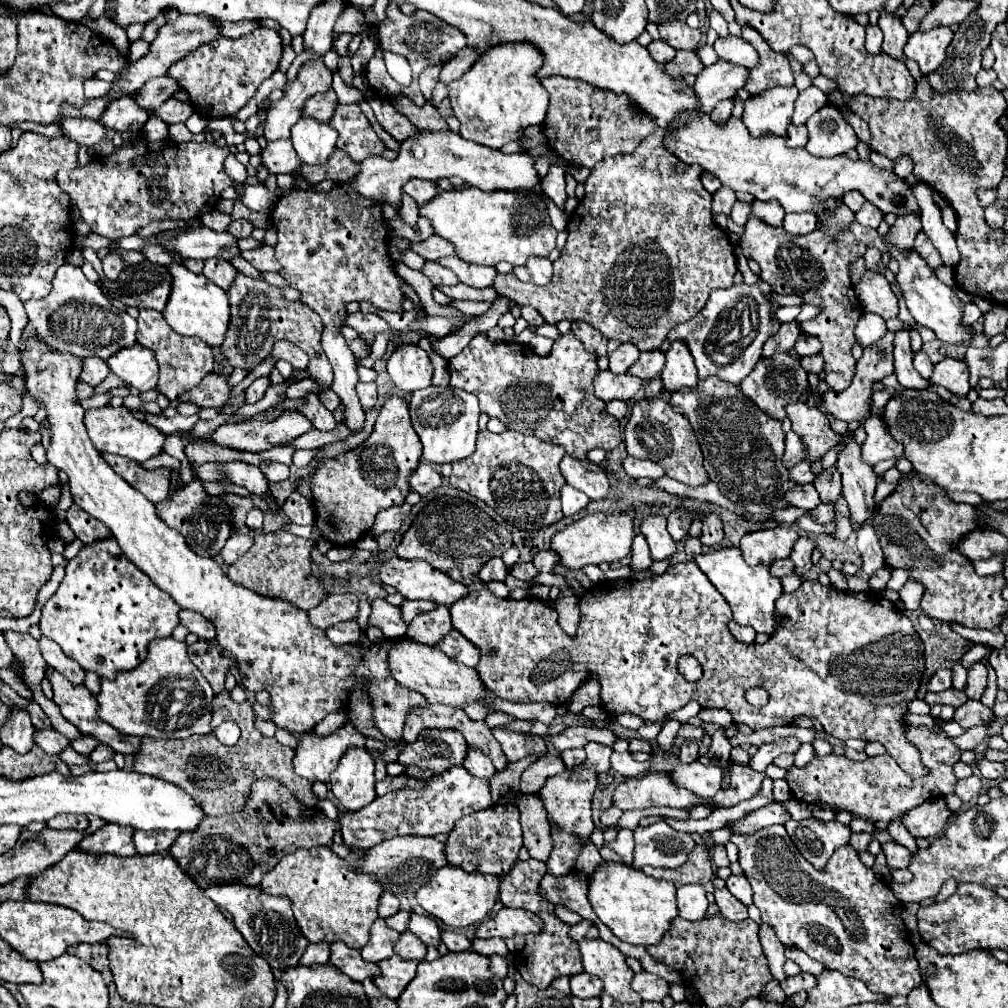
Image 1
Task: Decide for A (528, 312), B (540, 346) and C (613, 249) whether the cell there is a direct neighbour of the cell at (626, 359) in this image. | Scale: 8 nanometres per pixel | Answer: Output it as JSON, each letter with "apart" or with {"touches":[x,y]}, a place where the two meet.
{"A":"apart","B":"apart","C":{"touches":[634,344]}}

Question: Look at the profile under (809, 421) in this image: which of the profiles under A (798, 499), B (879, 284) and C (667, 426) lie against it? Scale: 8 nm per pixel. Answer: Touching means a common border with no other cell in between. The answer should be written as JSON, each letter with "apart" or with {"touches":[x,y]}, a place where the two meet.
{"A":"apart","B":"apart","C":"apart"}

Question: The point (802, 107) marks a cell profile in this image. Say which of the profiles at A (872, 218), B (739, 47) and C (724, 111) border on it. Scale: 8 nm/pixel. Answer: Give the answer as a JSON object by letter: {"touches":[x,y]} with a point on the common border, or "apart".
{"A":"apart","B":"apart","C":"apart"}

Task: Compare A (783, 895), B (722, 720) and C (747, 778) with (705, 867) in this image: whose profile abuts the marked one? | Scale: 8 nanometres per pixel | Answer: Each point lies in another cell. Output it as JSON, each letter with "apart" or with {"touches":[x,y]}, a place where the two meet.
{"A":"apart","B":"apart","C":"apart"}

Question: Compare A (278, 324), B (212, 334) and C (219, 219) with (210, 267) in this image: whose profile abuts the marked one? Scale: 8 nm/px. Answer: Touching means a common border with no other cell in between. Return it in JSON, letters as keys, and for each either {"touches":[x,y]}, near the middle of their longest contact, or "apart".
{"A":{"touches":[232,281]},"B":{"touches":[213,282]},"C":"apart"}

